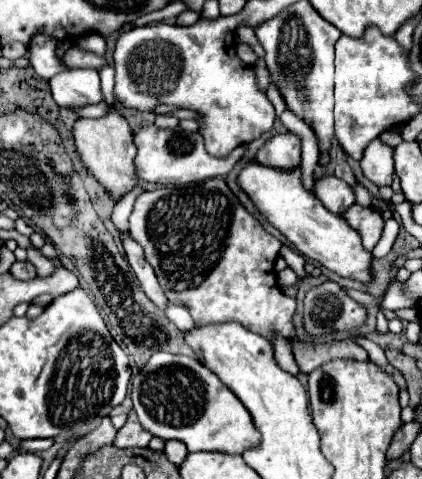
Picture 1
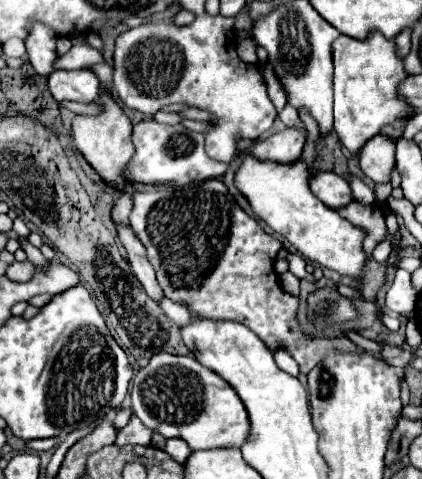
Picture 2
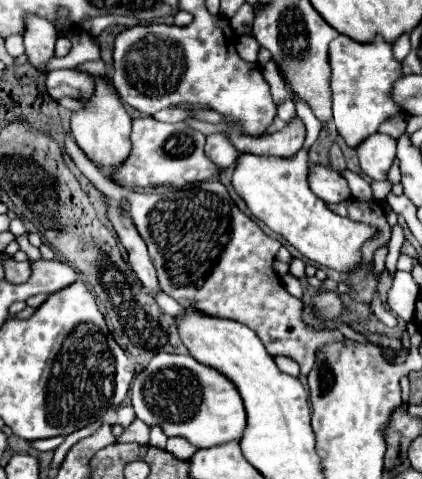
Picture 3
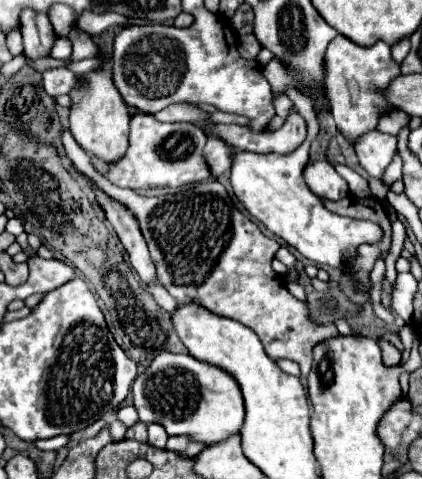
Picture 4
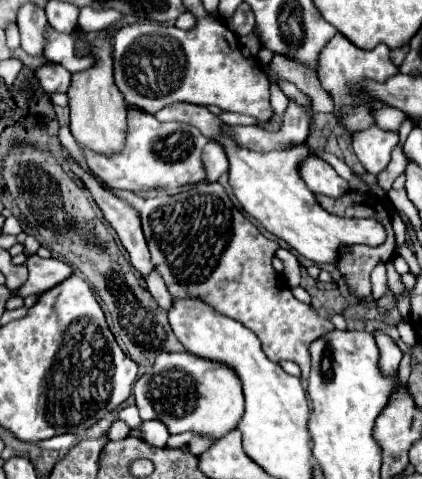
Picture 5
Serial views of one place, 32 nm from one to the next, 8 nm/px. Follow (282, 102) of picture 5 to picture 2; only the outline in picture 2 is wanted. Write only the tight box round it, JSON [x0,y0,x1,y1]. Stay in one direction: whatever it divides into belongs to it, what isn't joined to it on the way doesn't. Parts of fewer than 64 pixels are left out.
[278,104,304,128]

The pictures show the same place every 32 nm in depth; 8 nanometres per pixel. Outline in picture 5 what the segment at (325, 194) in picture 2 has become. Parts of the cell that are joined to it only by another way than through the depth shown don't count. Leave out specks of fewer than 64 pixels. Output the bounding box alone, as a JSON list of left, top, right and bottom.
[298,154,350,198]

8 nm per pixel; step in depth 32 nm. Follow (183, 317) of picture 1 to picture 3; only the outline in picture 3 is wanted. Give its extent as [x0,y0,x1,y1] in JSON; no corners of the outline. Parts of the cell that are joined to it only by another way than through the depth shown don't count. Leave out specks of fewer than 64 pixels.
[154,290,184,318]

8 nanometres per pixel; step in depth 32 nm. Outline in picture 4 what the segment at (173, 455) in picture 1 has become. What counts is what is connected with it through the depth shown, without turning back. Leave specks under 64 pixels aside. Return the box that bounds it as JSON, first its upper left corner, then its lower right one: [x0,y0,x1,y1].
[166,435,206,456]

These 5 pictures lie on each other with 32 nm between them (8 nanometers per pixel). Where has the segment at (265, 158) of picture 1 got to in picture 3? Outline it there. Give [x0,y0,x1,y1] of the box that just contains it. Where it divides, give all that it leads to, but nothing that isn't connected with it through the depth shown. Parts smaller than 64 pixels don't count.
[230,116,306,156]

